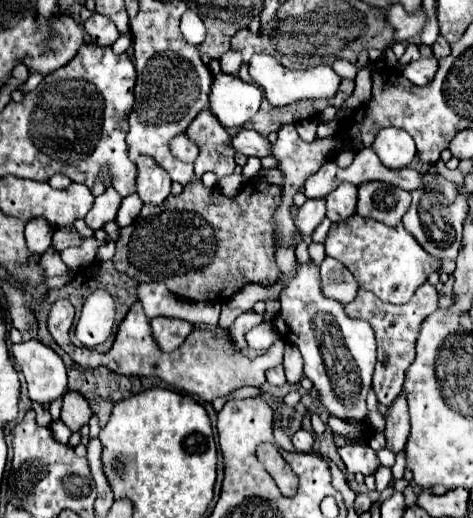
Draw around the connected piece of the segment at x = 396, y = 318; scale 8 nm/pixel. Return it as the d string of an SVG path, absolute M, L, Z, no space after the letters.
M429 282L421 284L417 288L415 296L411 298L411 302L407 302L403 306L387 304L367 290L359 290L357 298L351 304L345 304L345 312L349 316L369 322L371 328L375 330L377 366L375 366L375 374L373 374L373 390L381 404L389 406L395 400L395 396L401 392L403 380L405 380L405 370L415 360L415 342L419 336L419 328L421 328L423 320L427 316L431 316L435 310L437 310L437 290Z

